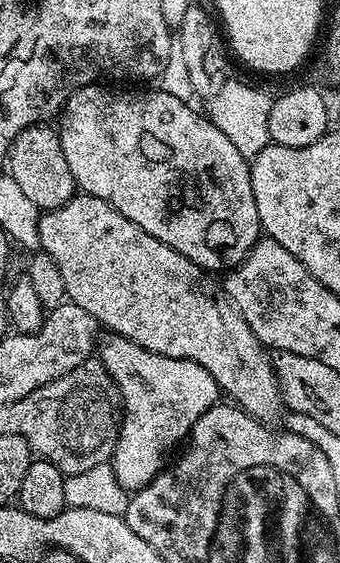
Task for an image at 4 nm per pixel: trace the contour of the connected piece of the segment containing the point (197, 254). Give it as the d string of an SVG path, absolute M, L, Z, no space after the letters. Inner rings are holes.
M92 85L81 87L78 91L73 92L57 119L61 150L65 153L65 161L69 161L69 169L73 172L76 188L82 194L92 195L113 205L113 209L117 209L117 213L129 217L129 221L133 221L133 225L145 229L145 233L157 237L157 241L165 241L165 245L177 249L177 253L181 253L208 273L216 273L215 271L226 273L241 261L245 261L245 257L255 248L255 244L261 238L261 228L257 217L257 201L253 201L251 168L248 160L237 149L237 145L233 145L233 141L229 141L229 137L225 137L225 133L221 133L221 129L217 129L217 125L213 125L206 114L199 112L198 115L185 100L178 99L177 96L170 95L167 91L139 91L143 89L98 91L99 89L98 86Z

